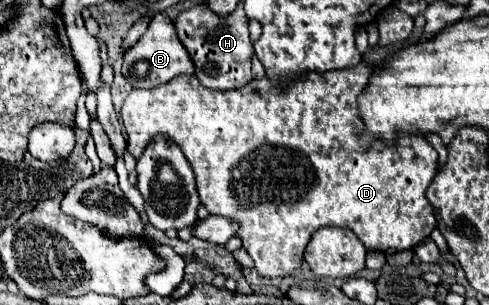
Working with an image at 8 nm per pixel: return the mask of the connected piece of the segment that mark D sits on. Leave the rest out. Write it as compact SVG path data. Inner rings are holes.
M360 64L354 68L340 70L340 72L328 72L328 76L304 76L304 80L300 80L300 84L296 84L296 88L292 88L292 92L272 92L272 84L268 84L268 80L264 80L264 78L252 80L244 88L238 88L236 92L212 92L212 90L204 88L200 84L200 80L196 80L196 76L178 76L176 80L172 80L170 84L164 84L160 88L132 90L120 110L120 118L122 118L126 134L128 134L128 152L138 160L140 154L146 150L146 146L156 136L164 136L166 140L176 144L184 152L184 156L188 158L188 162L194 170L196 182L200 186L200 200L208 208L208 212L218 214L218 216L228 216L228 218L240 222L238 236L242 238L246 252L252 256L256 270L262 276L278 278L278 276L288 276L294 270L298 270L300 264L304 262L302 256L304 256L306 244L310 242L312 234L324 226L344 226L344 228L348 226L348 230L352 230L364 242L364 246L368 250L376 250L376 252L388 252L390 248L392 250L412 250L420 242L424 242L432 232L434 210L426 198L426 190L438 172L438 152L422 136L404 136L404 140L400 140L400 144L396 144L396 148L376 148L376 144L364 144L364 138L358 136L360 134L360 116L356 114L356 96L360 94L360 88L364 84L368 84L370 74L372 74L372 66Z

